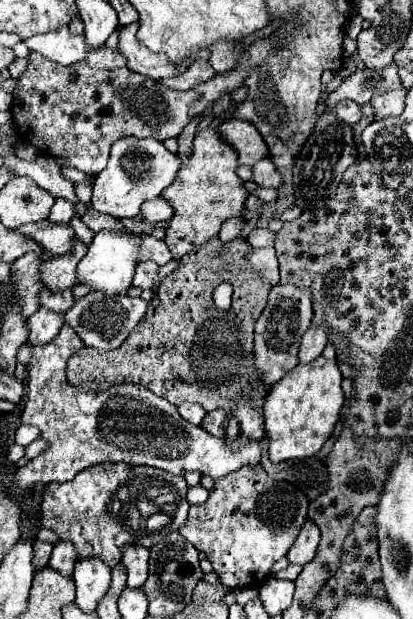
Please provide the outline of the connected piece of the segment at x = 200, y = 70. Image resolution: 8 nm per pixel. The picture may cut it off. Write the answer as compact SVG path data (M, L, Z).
M195 59L187 71L171 77L171 79L163 79L161 85L167 85L169 89L177 89L177 91L187 91L193 89L199 83L205 83L207 79L215 77L215 69L209 65L209 61L203 59Z

